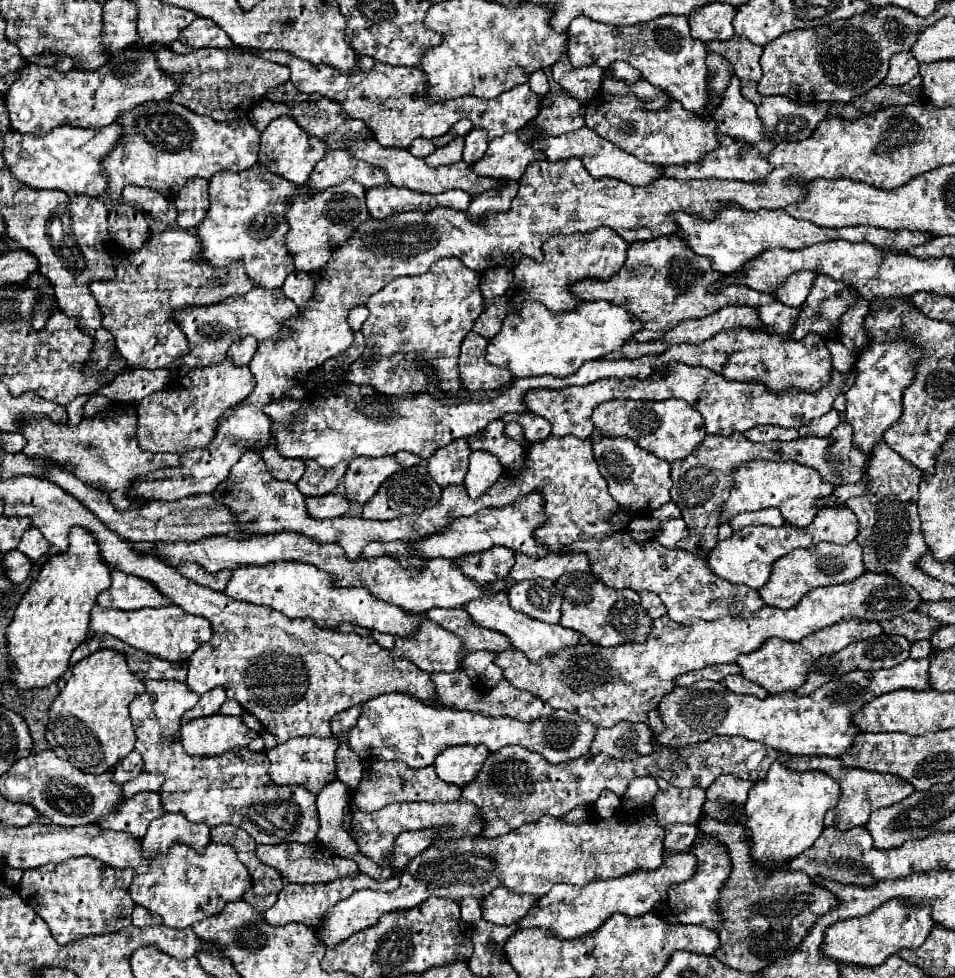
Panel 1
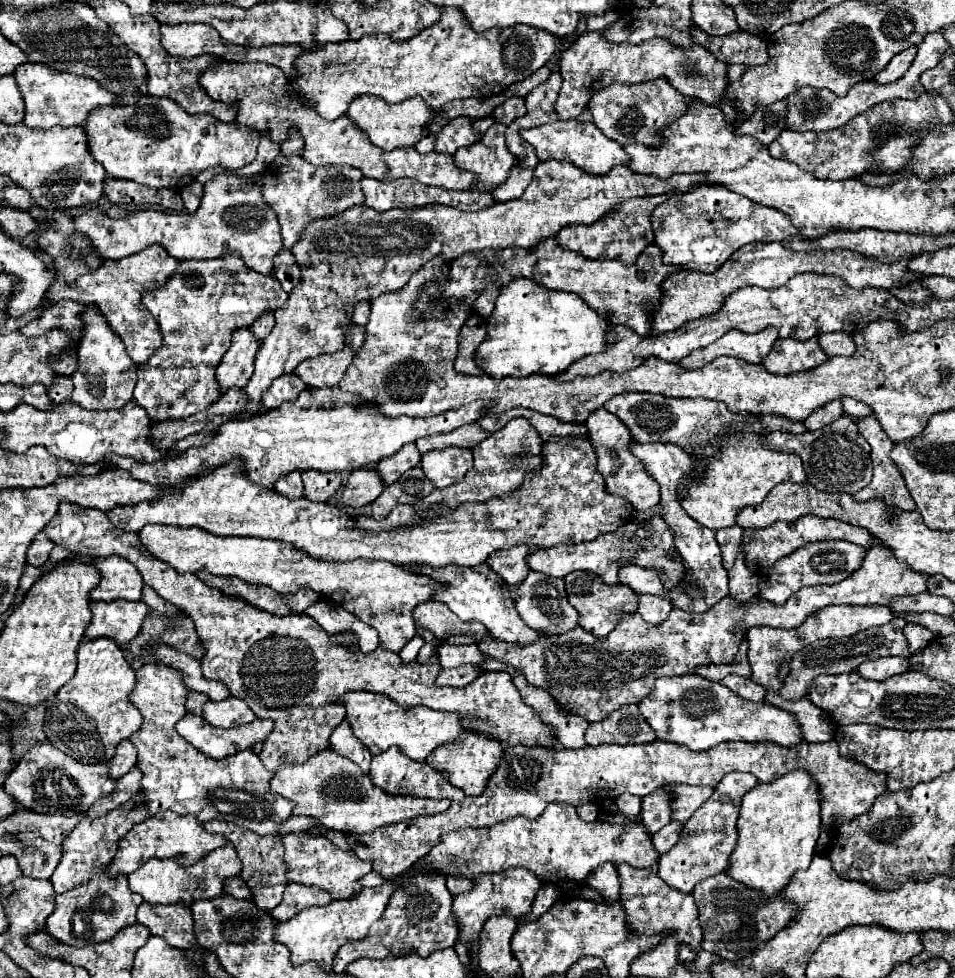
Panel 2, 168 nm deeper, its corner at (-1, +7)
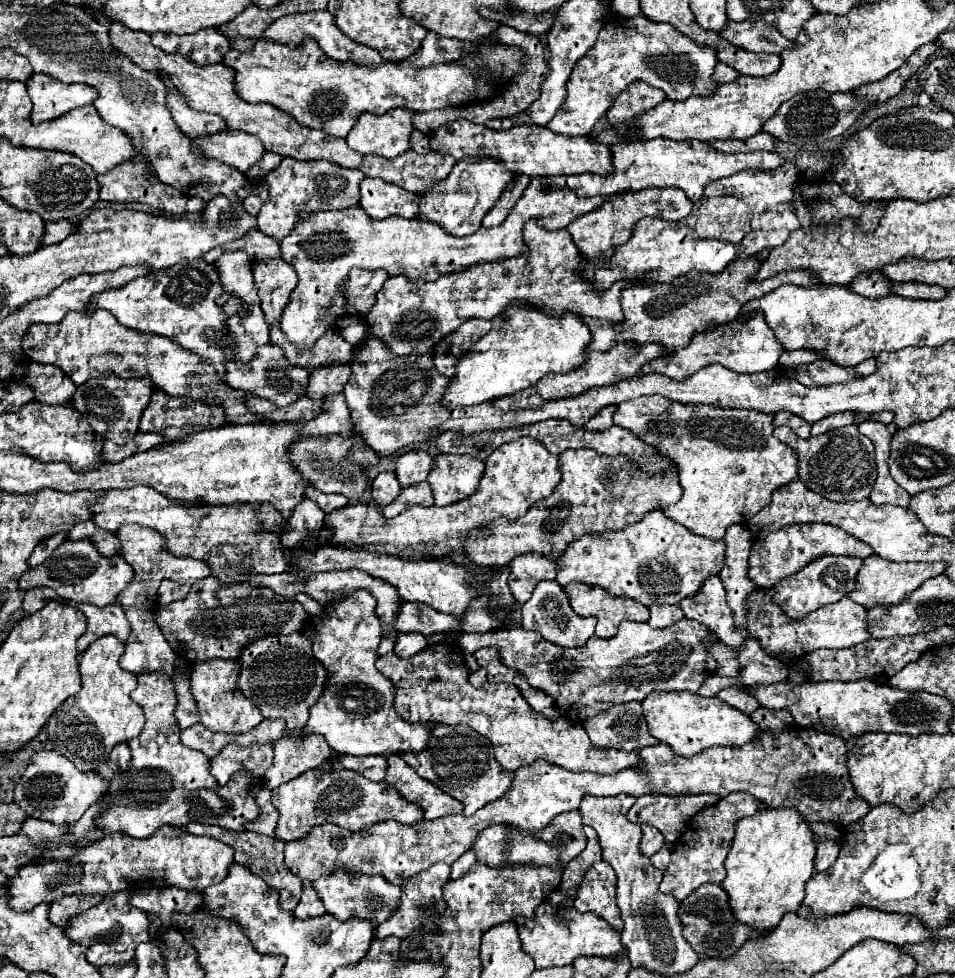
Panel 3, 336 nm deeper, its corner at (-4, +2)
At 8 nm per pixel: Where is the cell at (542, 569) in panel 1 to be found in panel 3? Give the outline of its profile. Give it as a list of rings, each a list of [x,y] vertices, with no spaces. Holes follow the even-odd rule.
[[[661,510],[649,512],[641,522],[623,528],[619,532],[603,532],[603,534],[585,534],[555,560],[557,564],[557,582],[567,586],[569,582],[585,582],[593,586],[605,588],[611,596],[631,598],[645,606],[657,604],[679,604],[679,600],[693,596],[701,584],[711,576],[721,572],[725,556],[725,542],[723,540],[705,540],[681,524],[669,520]]]

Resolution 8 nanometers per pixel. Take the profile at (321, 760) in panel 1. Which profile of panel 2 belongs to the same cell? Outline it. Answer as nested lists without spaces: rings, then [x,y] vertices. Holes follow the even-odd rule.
[[[332,749],[320,751],[302,765],[284,763],[272,777],[274,795],[282,795],[294,803],[294,815],[306,815],[318,819],[326,829],[340,833],[374,833],[378,827],[390,823],[400,823],[418,815],[436,815],[450,807],[450,801],[442,799],[420,799],[420,797],[402,797],[386,795],[380,787],[374,787],[372,779],[358,769],[350,759],[336,755]]]

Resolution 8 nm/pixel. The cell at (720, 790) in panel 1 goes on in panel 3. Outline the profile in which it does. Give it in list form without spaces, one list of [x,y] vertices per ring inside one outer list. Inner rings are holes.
[[[731,792],[729,796],[721,798],[717,804],[713,804],[713,806],[701,810],[697,816],[693,816],[693,820],[689,820],[683,836],[673,844],[671,864],[663,872],[659,890],[675,896],[681,902],[691,892],[695,892],[701,884],[707,884],[707,882],[721,884],[725,878],[723,862],[733,844],[735,822],[743,816],[755,814],[759,808],[761,808],[761,800],[757,800],[755,796],[751,796],[747,792]]]

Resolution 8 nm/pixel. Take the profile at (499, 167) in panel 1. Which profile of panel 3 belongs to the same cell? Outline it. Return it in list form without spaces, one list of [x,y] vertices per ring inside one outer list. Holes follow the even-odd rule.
[[[461,158],[453,166],[451,174],[441,184],[437,184],[437,188],[433,188],[433,192],[421,196],[421,218],[441,224],[453,236],[469,236],[477,232],[485,212],[495,206],[511,178],[513,174],[505,168],[505,164],[501,164],[501,160]]]

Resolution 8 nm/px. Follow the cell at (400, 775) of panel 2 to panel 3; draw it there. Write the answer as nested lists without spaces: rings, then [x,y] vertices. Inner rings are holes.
[[[389,756],[387,764],[389,766],[387,766],[385,782],[391,784],[405,800],[419,804],[427,820],[463,812],[463,804],[459,800],[445,794],[429,780],[421,778],[401,756]]]

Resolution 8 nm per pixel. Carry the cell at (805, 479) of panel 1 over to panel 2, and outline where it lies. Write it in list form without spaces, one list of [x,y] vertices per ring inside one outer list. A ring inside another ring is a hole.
[[[620,393],[606,401],[604,407],[614,413],[630,429],[632,439],[640,443],[670,441],[684,451],[694,451],[712,439],[720,439],[718,453],[708,459],[700,477],[690,478],[680,491],[682,509],[696,523],[712,531],[734,525],[738,511],[762,503],[778,483],[806,483],[806,471],[798,455],[774,451],[762,443],[768,431],[758,423],[758,415],[730,415],[724,403],[710,399],[668,399],[652,393]]]

